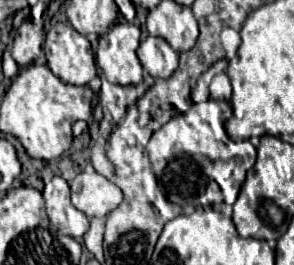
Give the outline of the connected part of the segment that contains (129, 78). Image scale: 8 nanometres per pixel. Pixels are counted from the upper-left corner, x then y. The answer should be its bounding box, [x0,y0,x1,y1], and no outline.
[96,22,142,84]

